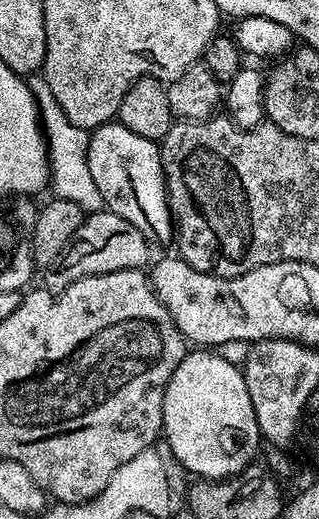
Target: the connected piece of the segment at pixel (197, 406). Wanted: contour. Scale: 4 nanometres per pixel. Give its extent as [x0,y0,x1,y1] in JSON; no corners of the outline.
[162,349,260,479]

